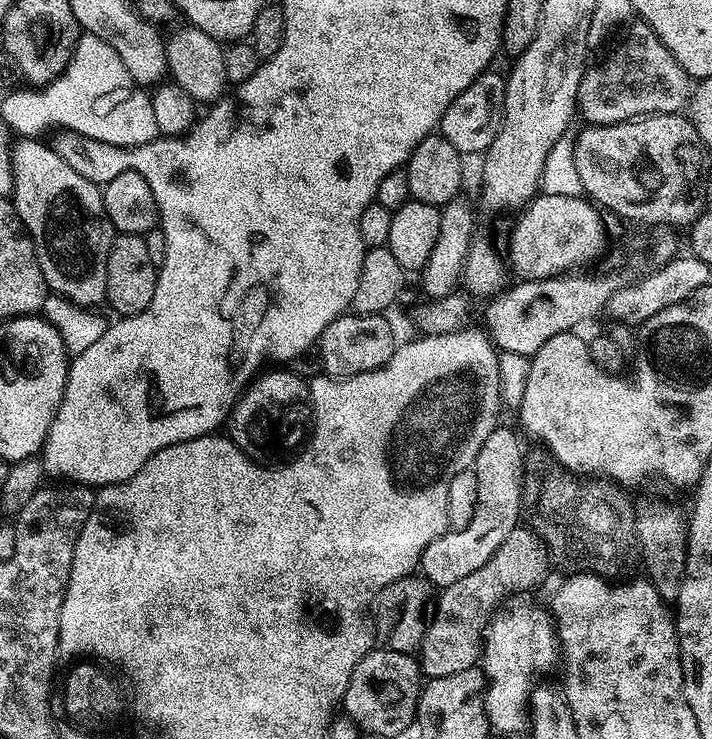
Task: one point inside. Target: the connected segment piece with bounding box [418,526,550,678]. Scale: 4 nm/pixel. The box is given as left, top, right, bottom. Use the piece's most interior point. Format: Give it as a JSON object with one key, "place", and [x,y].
{"place":[453,641]}

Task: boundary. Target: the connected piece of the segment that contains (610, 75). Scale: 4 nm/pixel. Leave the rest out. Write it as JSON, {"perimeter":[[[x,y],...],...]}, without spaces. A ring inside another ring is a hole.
{"perimeter":[[[636,22],[631,28],[632,33],[597,68],[585,71],[578,86],[576,107],[588,124],[621,124],[642,116],[667,116],[687,105],[694,84],[686,70],[647,24]]]}

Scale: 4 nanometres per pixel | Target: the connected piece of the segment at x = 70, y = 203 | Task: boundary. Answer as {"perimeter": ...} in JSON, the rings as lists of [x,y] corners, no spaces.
{"perimeter":[[[20,138],[12,149],[12,169],[14,184],[11,201],[16,205],[20,221],[28,231],[28,237],[34,242],[38,254],[38,266],[42,266],[42,274],[46,278],[49,289],[55,295],[66,298],[79,308],[96,310],[99,304],[107,301],[106,294],[106,258],[110,258],[110,246],[114,229],[106,214],[104,193],[100,184],[90,182],[90,178],[82,178],[78,170],[66,166],[64,159],[56,153],[51,143],[43,144],[40,138]]]}

